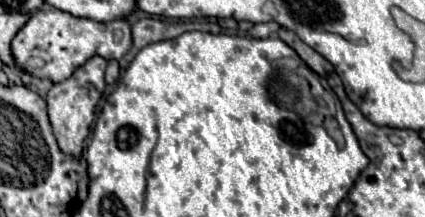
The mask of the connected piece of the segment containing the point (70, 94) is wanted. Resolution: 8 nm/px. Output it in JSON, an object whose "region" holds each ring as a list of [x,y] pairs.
{"region":[[[93,56],[91,60],[87,60],[85,66],[77,68],[73,72],[71,78],[67,78],[65,82],[53,84],[45,96],[47,100],[47,108],[49,108],[49,120],[55,132],[55,138],[59,142],[59,148],[65,154],[77,156],[83,152],[83,140],[89,134],[89,126],[95,118],[95,106],[105,90],[105,68],[107,68],[107,60],[101,56]]]}

